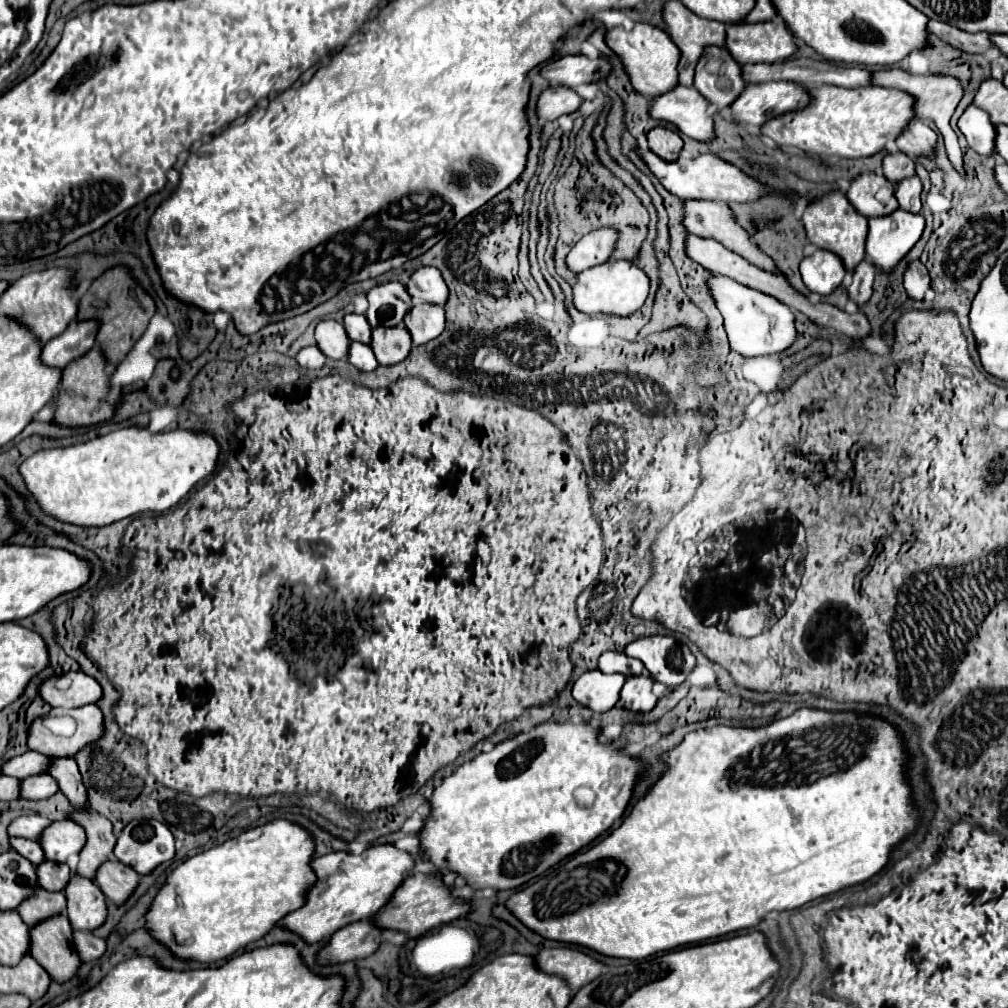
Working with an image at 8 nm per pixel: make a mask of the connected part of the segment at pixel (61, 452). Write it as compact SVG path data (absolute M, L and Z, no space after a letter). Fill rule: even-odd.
M132 425L116 429L108 435L76 443L70 447L52 447L34 453L20 465L20 473L38 499L40 507L54 515L60 521L70 521L82 527L102 527L124 517L142 513L142 511L166 511L176 505L198 481L206 479L220 457L220 443L208 431L194 429L172 429L172 431L150 431L148 427Z

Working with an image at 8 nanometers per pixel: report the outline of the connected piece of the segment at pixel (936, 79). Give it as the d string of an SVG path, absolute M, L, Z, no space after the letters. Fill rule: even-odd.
M880 69L880 71L874 71L874 85L880 85L880 87L892 87L892 89L900 89L900 91L906 91L910 95L914 95L916 99L916 115L918 117L930 117L936 127L940 129L942 137L944 137L944 145L946 145L946 153L950 157L950 161L958 167L958 171L962 171L962 149L958 145L958 139L954 135L954 131L950 129L948 121L956 109L956 105L960 103L962 95L964 95L964 89L962 89L962 83L952 77L952 75L914 75L910 71L904 71L904 69Z

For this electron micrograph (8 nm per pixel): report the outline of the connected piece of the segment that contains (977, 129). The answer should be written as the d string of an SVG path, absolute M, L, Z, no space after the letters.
M970 105L958 119L958 129L976 153L996 155L996 127L990 123L986 111Z

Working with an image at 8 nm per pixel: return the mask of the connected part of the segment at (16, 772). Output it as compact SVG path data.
M28 751L20 757L14 757L14 759L6 761L4 767L2 767L2 773L10 775L10 777L16 777L16 779L26 779L26 777L44 773L46 767L50 767L50 759L46 759L38 751Z

